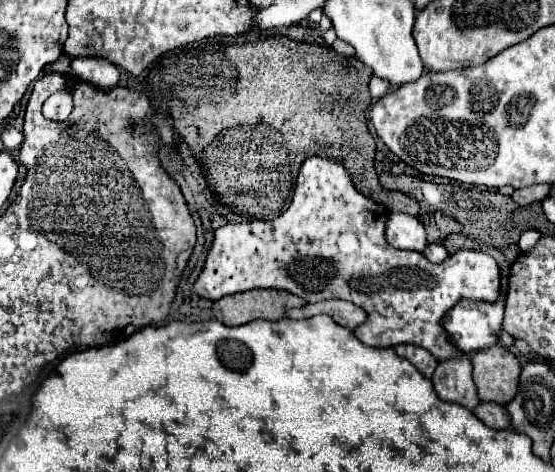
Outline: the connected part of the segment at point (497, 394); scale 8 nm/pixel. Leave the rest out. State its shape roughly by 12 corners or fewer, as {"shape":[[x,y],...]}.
{"shape":[[494,344],[472,356],[484,402],[516,396],[522,364]]}

